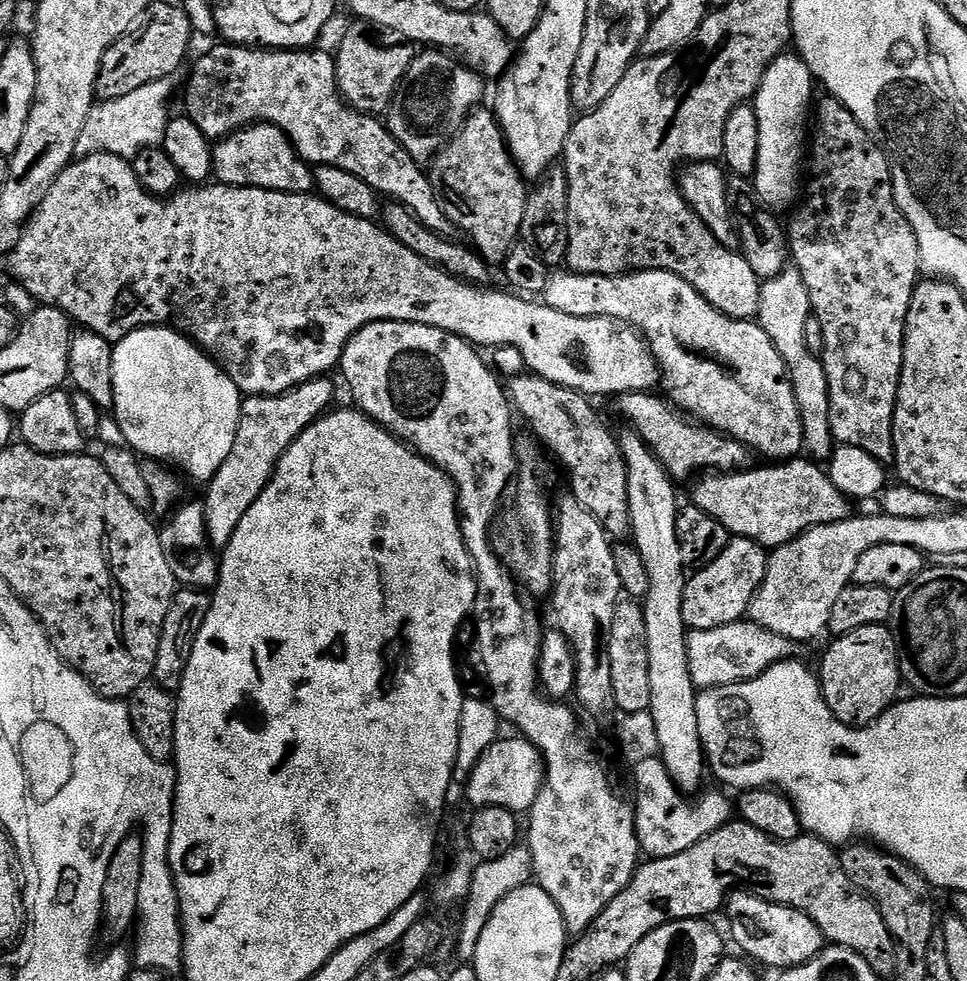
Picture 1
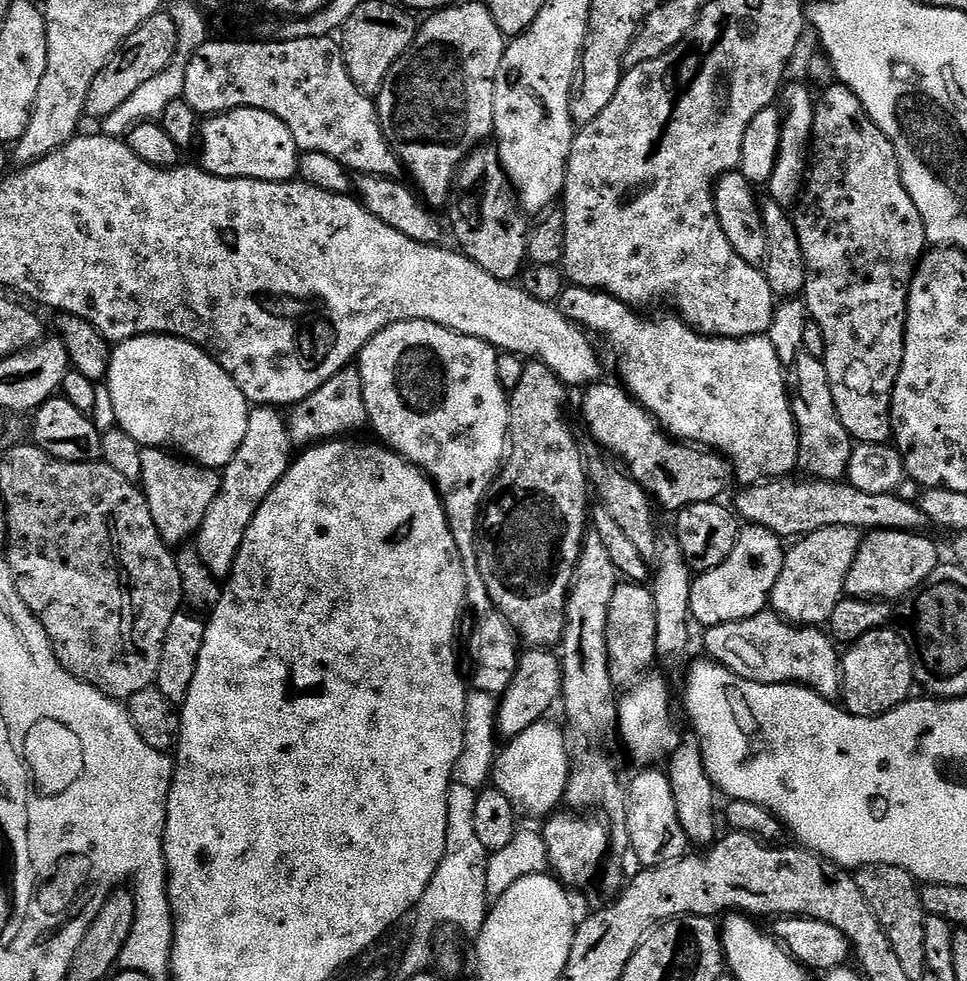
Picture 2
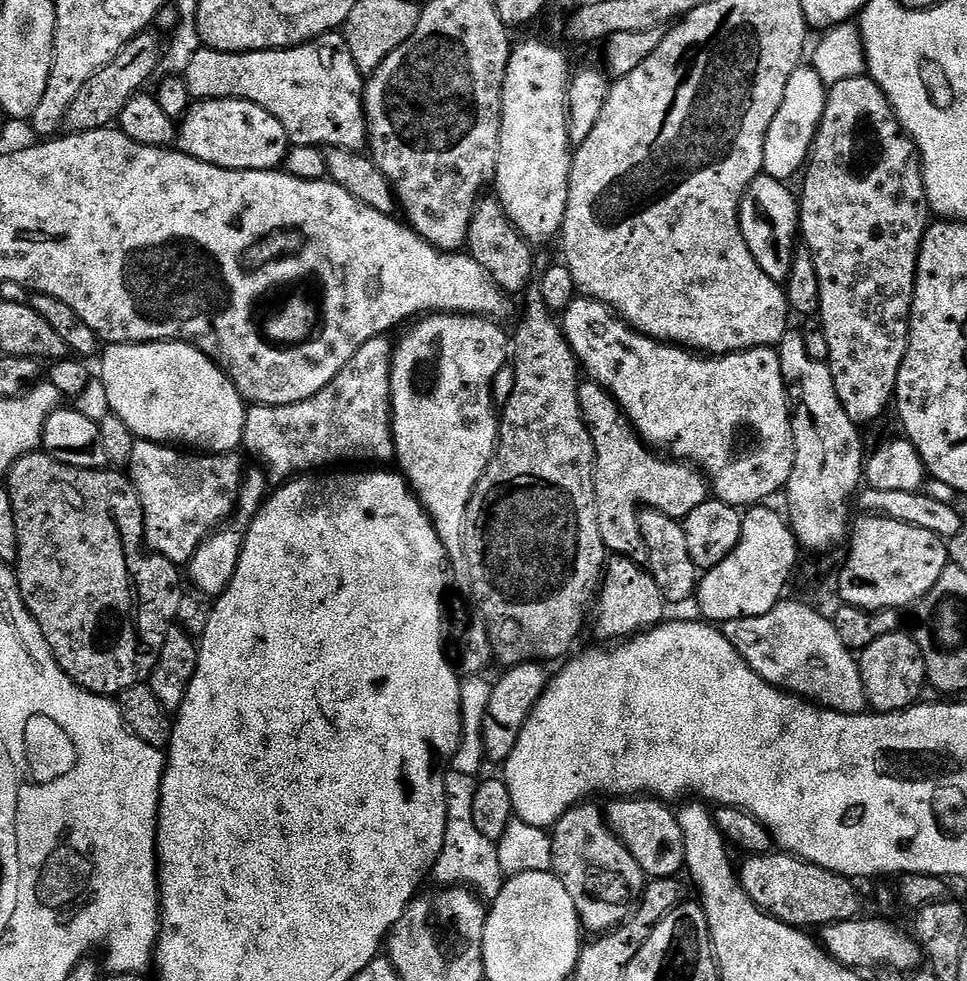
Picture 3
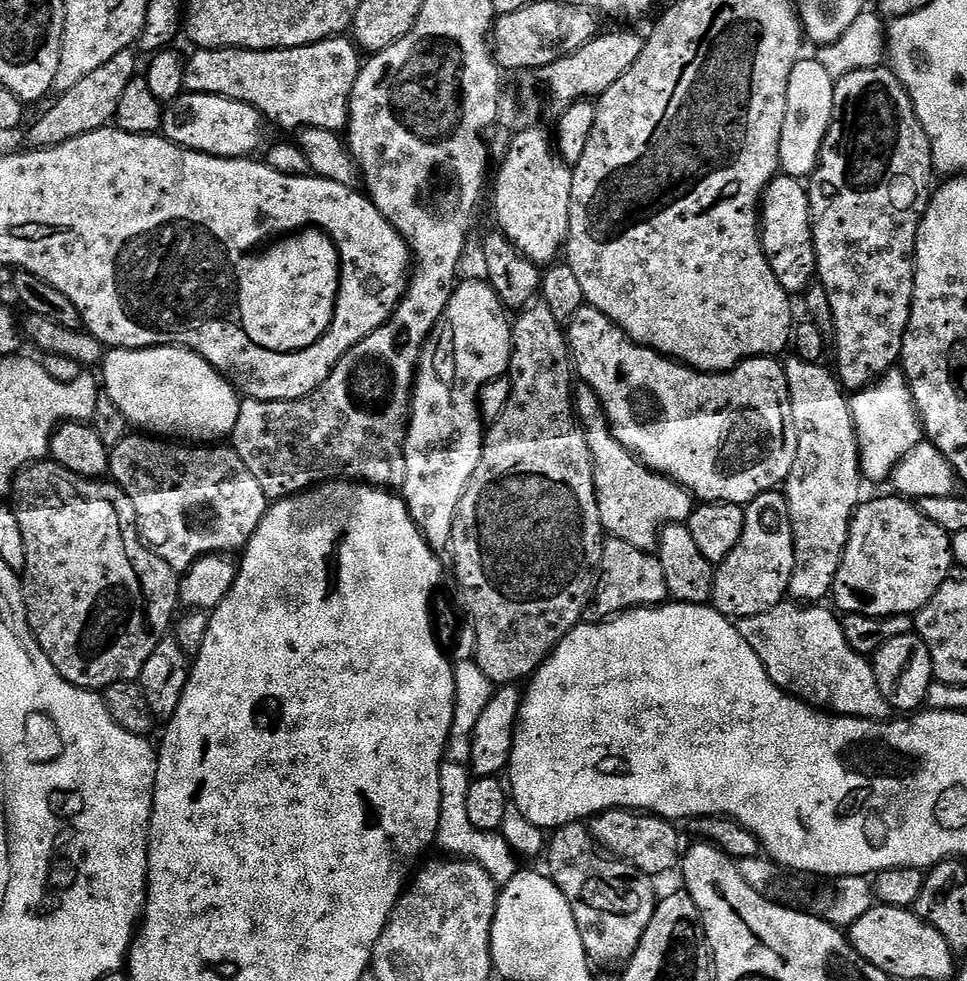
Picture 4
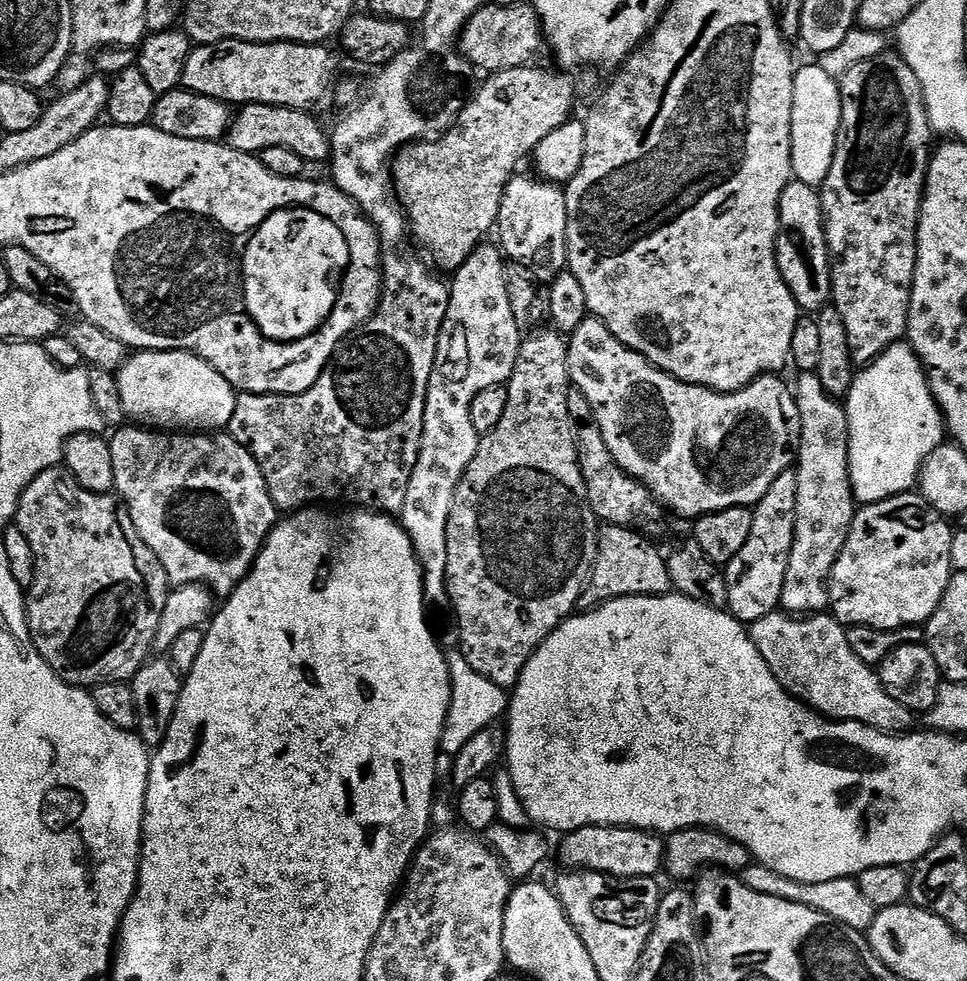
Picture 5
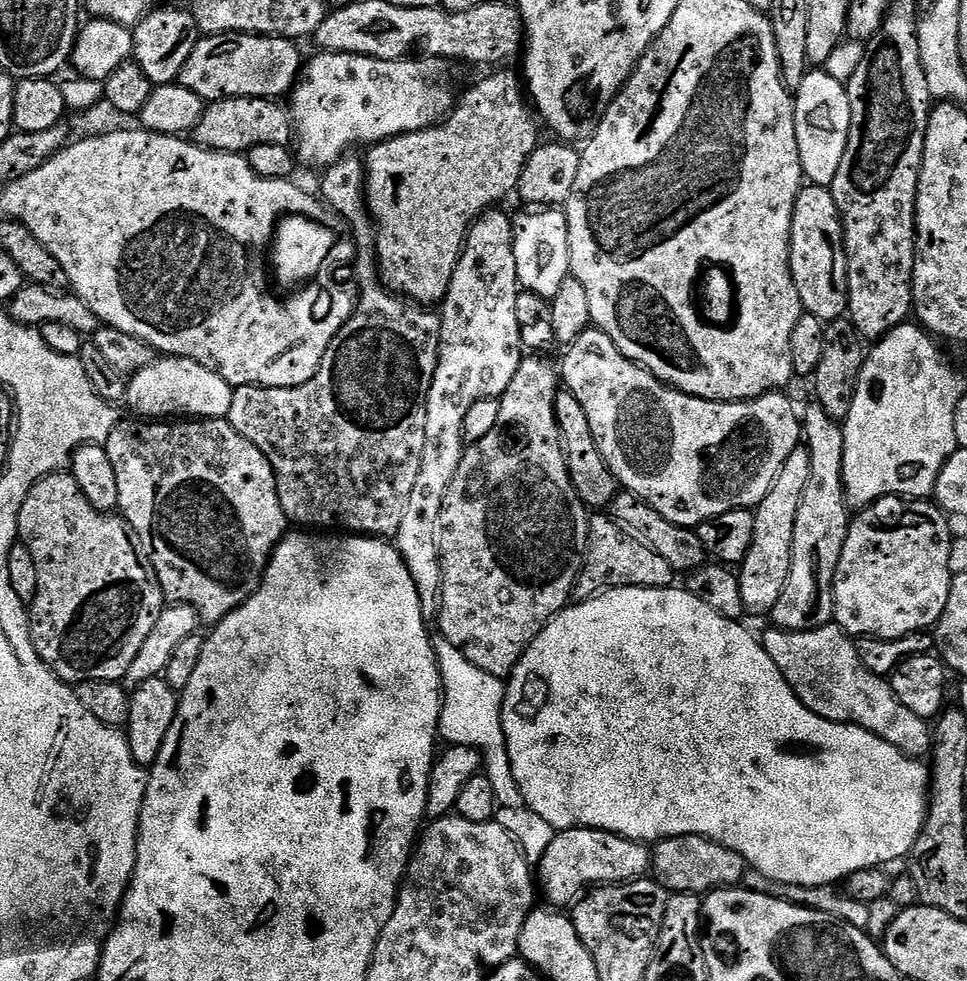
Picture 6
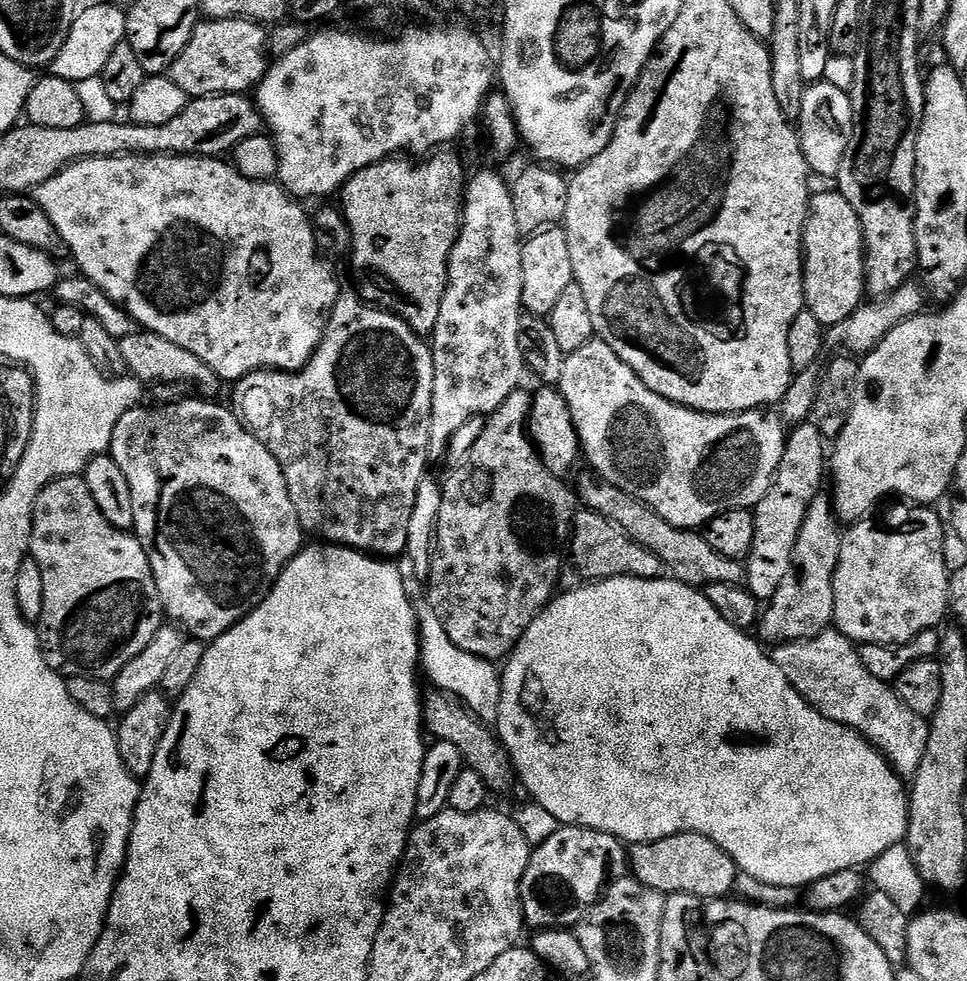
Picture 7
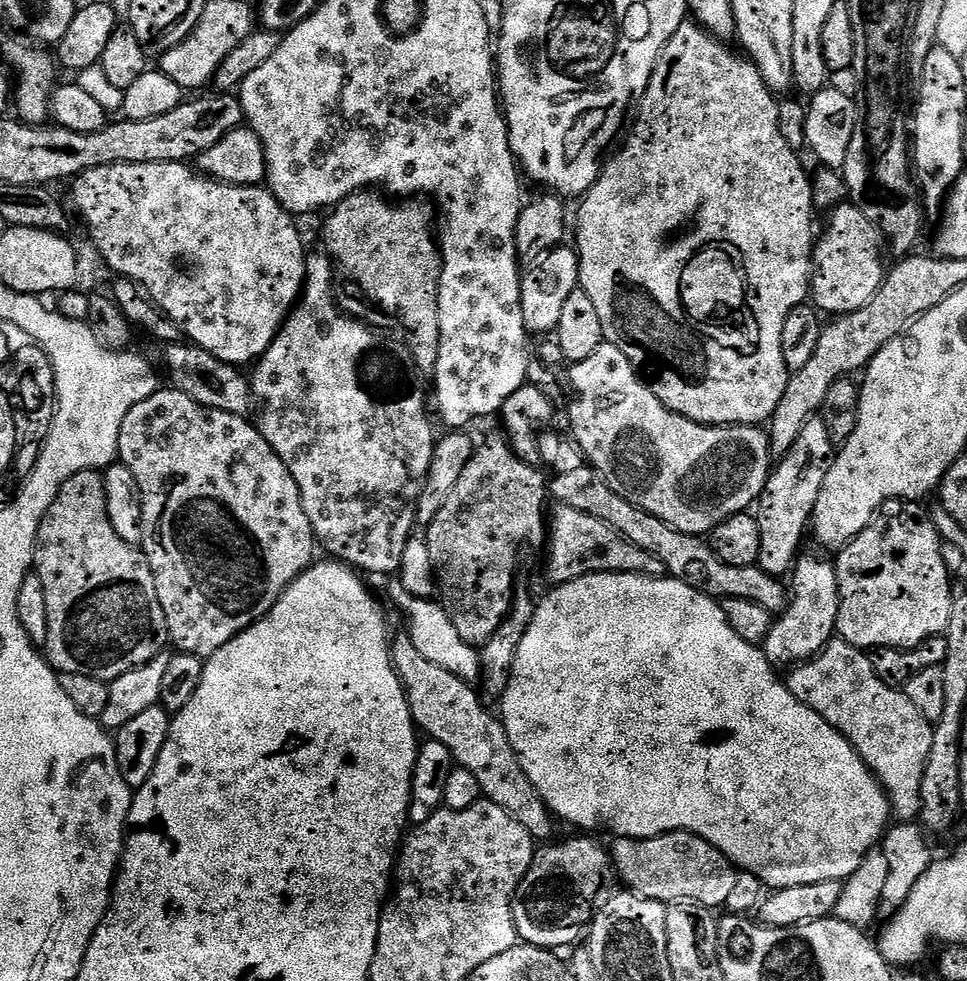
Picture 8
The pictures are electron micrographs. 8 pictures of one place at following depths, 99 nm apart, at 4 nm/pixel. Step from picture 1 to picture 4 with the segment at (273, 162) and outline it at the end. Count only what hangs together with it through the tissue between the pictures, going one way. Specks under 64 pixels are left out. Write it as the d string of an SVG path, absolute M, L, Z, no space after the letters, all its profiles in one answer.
M185 91L184 95L174 98L174 102L166 105L162 135L164 139L186 150L218 158L243 160L255 157L256 151L265 147L264 127L266 121L260 111L246 102L238 102L218 94Z

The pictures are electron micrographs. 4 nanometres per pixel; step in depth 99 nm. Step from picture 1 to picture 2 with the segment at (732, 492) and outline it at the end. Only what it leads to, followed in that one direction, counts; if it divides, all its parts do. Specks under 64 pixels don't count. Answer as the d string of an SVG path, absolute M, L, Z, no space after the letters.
M777 478L745 487L734 503L739 519L762 526L781 538L809 536L823 528L914 532L929 527L930 522L919 503L896 492L866 494L866 490L858 490L854 485L838 480L792 479L796 478Z

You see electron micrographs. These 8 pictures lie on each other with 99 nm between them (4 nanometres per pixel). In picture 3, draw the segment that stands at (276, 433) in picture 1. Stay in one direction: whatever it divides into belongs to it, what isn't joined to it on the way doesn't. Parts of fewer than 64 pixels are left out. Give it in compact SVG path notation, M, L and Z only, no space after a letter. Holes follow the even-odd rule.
M249 467L240 484L240 497L236 499L236 511L223 526L215 529L200 543L196 553L186 565L186 576L192 579L191 587L197 592L204 593L209 598L222 595L234 578L234 570L238 570L238 562L244 545L244 535L252 524L252 519L260 512L260 507L270 495L268 473L259 467ZM188 571L188 572L187 572Z

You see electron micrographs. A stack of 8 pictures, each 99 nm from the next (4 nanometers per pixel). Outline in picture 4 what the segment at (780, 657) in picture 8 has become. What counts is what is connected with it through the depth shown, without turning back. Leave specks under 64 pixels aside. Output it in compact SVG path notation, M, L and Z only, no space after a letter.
M792 358L784 364L784 373L790 394L790 406L794 418L794 430L798 434L798 454L782 491L788 499L790 526L794 534L794 570L790 574L788 596L793 601L816 606L829 599L838 566L842 562L844 547L850 534L852 516L862 503L860 484L860 447L856 437L856 423L852 417L852 405L839 379L831 367Z

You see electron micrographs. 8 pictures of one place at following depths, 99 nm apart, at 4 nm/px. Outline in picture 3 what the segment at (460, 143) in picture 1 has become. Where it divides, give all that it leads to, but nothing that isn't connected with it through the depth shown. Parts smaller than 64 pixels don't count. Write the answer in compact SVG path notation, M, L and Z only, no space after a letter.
M495 198L481 199L470 222L467 255L473 256L483 268L487 268L494 283L505 292L523 293L529 287L528 279L534 276L534 252L527 240L517 232L510 218Z

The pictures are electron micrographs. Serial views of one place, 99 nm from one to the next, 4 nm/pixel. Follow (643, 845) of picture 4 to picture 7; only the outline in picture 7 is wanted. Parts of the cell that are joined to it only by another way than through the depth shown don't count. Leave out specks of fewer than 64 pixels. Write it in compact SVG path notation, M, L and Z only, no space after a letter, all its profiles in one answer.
M561 826L551 838L546 838L546 842L532 849L532 857L520 883L525 925L532 930L575 929L609 883L608 860L620 860L623 856L625 859L625 845L610 834Z

